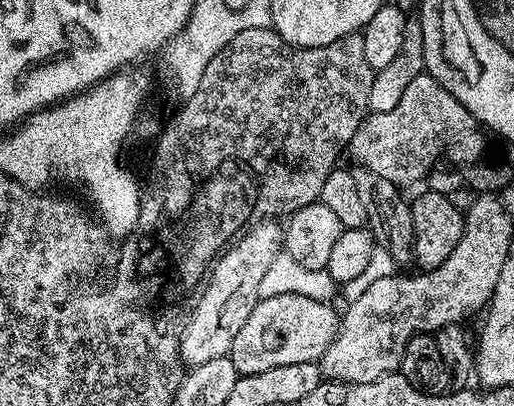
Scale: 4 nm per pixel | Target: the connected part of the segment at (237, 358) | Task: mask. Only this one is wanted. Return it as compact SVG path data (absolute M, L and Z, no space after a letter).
M272 293L263 296L252 307L252 315L248 315L236 339L232 339L228 354L232 367L236 367L239 375L256 375L271 367L318 362L340 328L340 313L334 307L324 301L308 299L308 295Z

